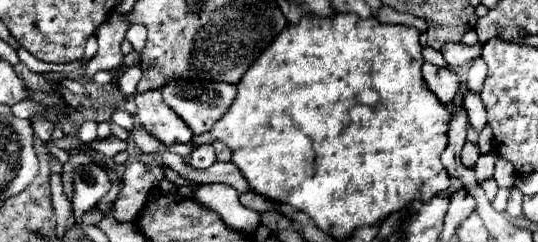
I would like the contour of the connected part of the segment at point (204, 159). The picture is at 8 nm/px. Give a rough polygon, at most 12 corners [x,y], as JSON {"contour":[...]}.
{"contour":[[199,146],[189,164],[209,168],[215,164],[213,146]]}

